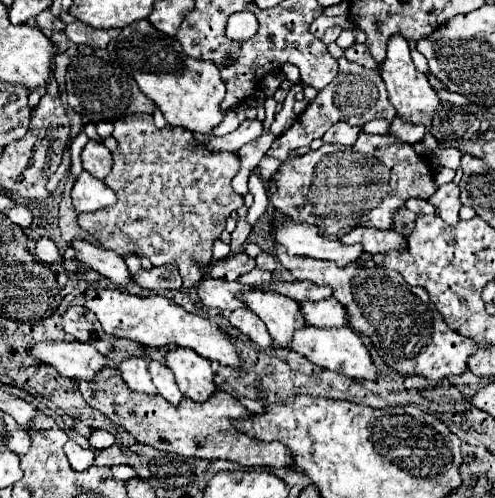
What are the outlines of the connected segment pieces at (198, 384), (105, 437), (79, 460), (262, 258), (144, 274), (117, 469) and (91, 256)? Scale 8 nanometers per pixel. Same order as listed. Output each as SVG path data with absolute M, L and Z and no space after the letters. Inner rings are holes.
M170 349L166 355L166 365L172 369L180 391L192 401L208 401L208 397L216 391L210 361L204 361L200 355L192 353L192 349Z
M92 431L90 445L96 449L108 449L116 443L116 437L110 431Z
M72 439L64 445L64 453L70 461L70 467L74 471L86 471L88 467L92 467L94 461L94 453L90 449L82 449L80 445L76 445Z
M262 251L262 253L256 257L256 267L266 269L266 271L274 271L274 269L276 269L276 259L274 259L268 251Z
M152 267L152 269L140 269L134 275L134 281L144 289L180 289L182 277L176 267Z
M114 465L112 473L120 481L128 481L128 479L136 479L138 477L138 473L132 467L128 467L128 465Z
M74 241L72 247L78 251L76 253L78 261L86 263L94 271L98 271L102 277L108 277L112 283L126 285L126 283L132 281L128 265L116 253L112 253L108 249L102 249L102 247L96 247L88 241Z

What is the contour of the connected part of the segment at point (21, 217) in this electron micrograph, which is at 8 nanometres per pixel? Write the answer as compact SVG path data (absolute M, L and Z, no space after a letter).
M12 203L12 209L8 211L10 215L10 219L16 223L16 225L20 225L22 229L26 229L26 227L30 227L30 223L32 223L32 213L24 207L24 205L16 205L16 203Z

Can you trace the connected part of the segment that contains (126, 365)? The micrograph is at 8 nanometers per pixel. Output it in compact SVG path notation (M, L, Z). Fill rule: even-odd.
M130 357L126 359L124 363L118 365L120 373L122 373L122 379L124 383L136 391L136 393L146 393L150 397L158 395L152 379L150 379L150 373L148 373L148 359L142 359L142 357Z

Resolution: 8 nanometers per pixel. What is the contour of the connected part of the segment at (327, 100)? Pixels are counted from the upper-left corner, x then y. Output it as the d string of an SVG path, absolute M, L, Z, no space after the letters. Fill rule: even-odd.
M340 57L338 63L340 63L338 77L330 85L326 85L324 89L318 91L316 99L306 107L306 111L302 115L298 115L296 123L284 135L274 139L272 147L268 149L270 157L276 157L276 159L284 161L290 155L290 151L310 145L314 139L322 137L338 121L346 121L348 125L362 127L364 123L368 123L372 119L392 121L396 117L396 109L392 109L392 105L388 101L384 81L382 81L378 71L364 69L362 65L356 65L356 63L348 61L346 57Z

